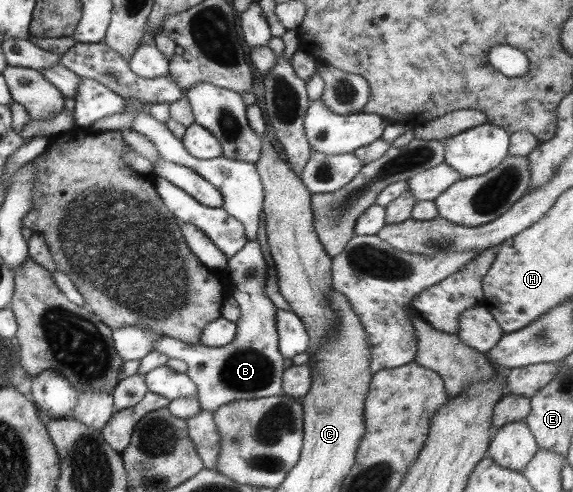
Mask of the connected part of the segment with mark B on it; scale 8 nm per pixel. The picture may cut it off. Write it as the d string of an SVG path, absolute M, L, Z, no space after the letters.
M255 239L252 241L247 240L247 242L236 252L236 255L234 255L234 257L230 257L227 259L227 266L228 270L226 272L230 276L230 283L231 283L231 289L229 295L232 298L234 298L234 300L238 304L240 312L240 317L235 323L234 339L232 339L232 341L227 346L206 347L205 345L202 345L200 343L194 345L190 343L184 343L176 339L172 339L170 337L162 336L162 338L154 340L151 347L152 351L157 351L158 353L161 353L167 359L180 359L180 361L184 361L184 363L186 363L187 370L185 371L185 374L192 380L192 383L196 386L196 400L198 401L198 404L200 405L201 409L211 413L215 409L218 409L218 407L231 403L232 401L259 399L259 398L266 398L267 396L281 395L282 394L281 377L283 371L285 370L283 364L285 359L280 355L280 352L278 351L277 348L278 335L276 333L276 323L274 323L274 318L276 318L277 307L274 307L274 304L270 303L270 299L268 299L268 297L264 295L264 282L266 282L266 270L265 270L266 263L264 263L264 257L262 257L262 250L260 244Z

